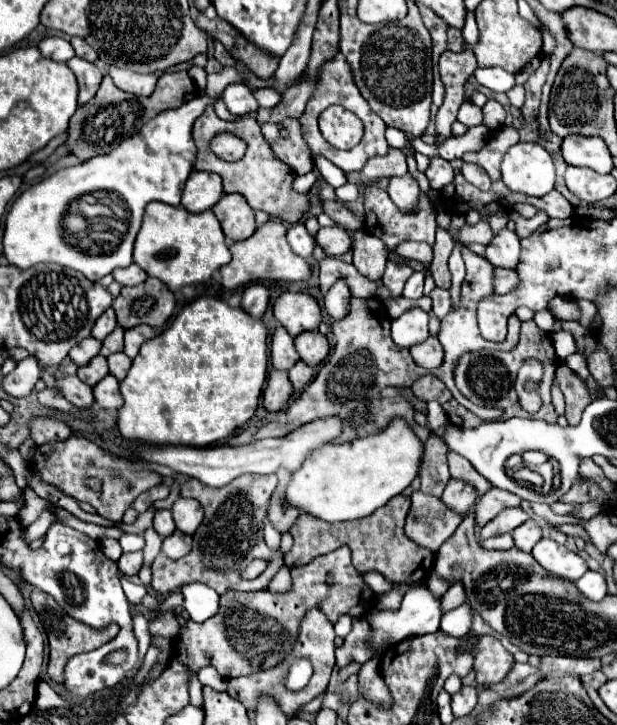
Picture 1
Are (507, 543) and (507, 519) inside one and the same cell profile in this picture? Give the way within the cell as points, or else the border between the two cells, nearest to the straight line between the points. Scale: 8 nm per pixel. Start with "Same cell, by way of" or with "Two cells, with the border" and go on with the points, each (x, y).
Two cells, with the border (481, 539), (487, 540), (491, 537), (496, 537), (505, 533), (512, 534)

